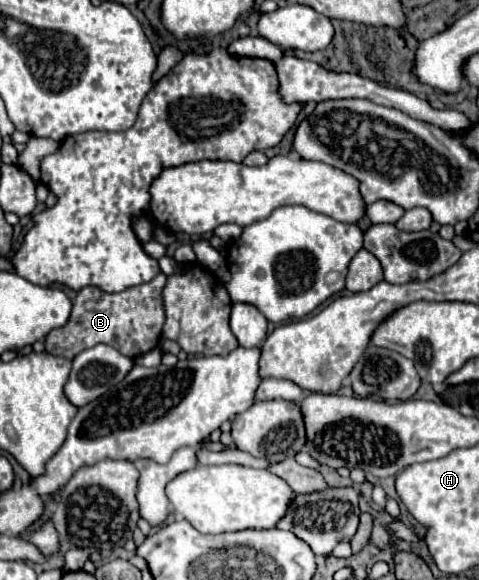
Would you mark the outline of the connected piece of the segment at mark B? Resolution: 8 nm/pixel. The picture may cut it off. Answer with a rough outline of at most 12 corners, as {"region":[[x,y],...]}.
{"region":[[159,273],[107,293],[83,287],[45,339],[73,359],[97,343],[135,359],[165,323]]}

